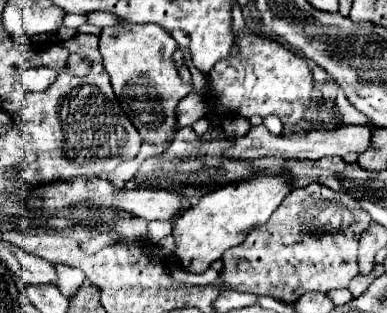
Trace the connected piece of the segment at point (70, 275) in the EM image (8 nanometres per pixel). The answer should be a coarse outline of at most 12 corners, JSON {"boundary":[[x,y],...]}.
{"boundary":[[54,263],[58,287],[70,297],[86,279],[80,269]]}

